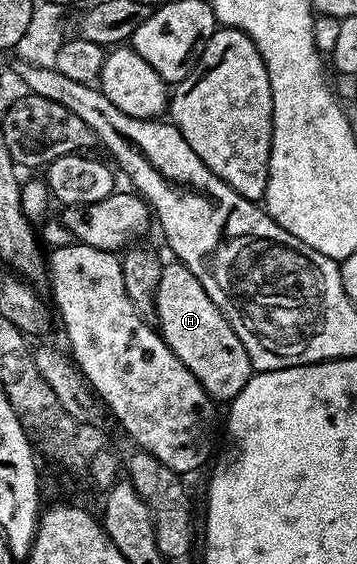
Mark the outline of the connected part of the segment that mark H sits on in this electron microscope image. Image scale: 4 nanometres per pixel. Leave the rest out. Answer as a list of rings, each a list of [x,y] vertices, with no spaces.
[[[178,263],[164,264],[161,279],[157,286],[156,311],[158,328],[161,330],[163,341],[172,349],[173,354],[193,373],[193,378],[205,389],[208,395],[219,403],[230,403],[249,383],[253,366],[241,339],[233,331],[233,327],[225,319],[225,315],[205,295],[205,287],[197,283],[197,275],[189,271],[189,267]]]

